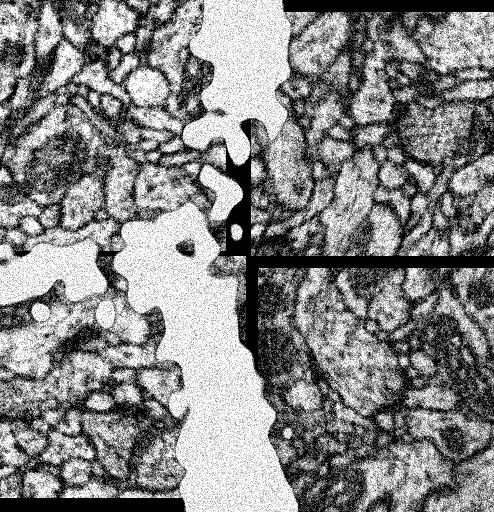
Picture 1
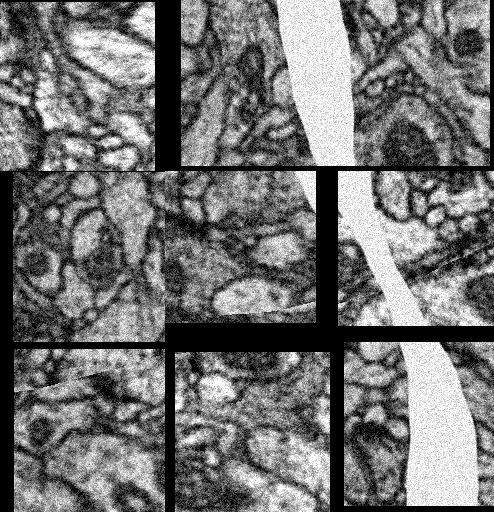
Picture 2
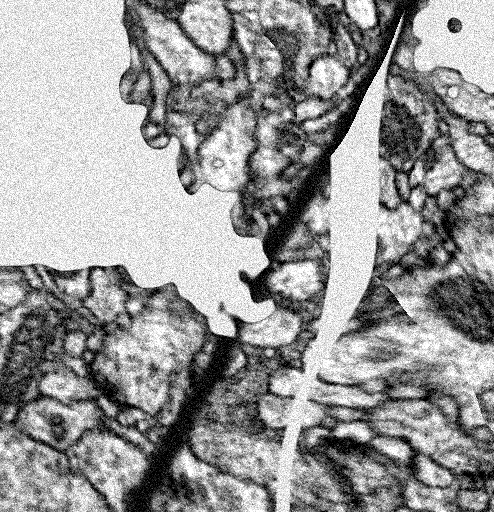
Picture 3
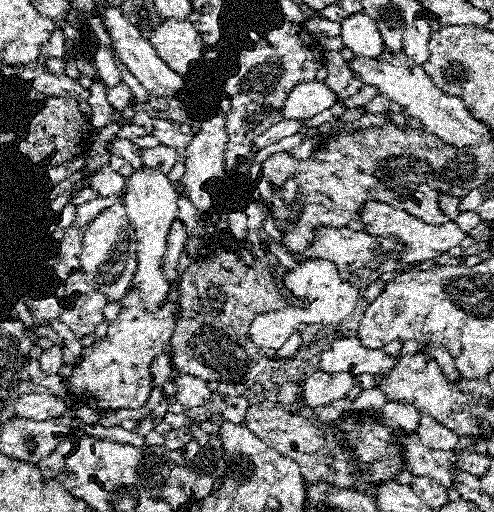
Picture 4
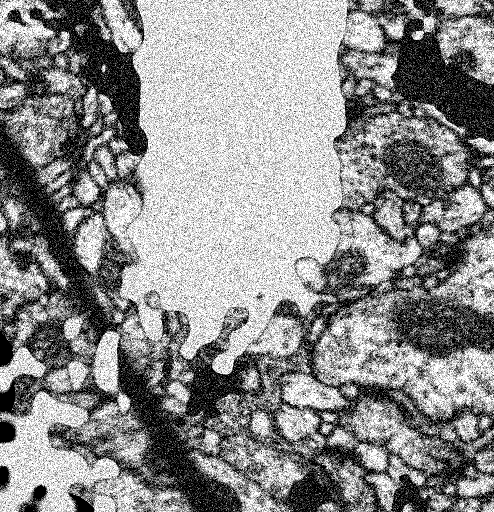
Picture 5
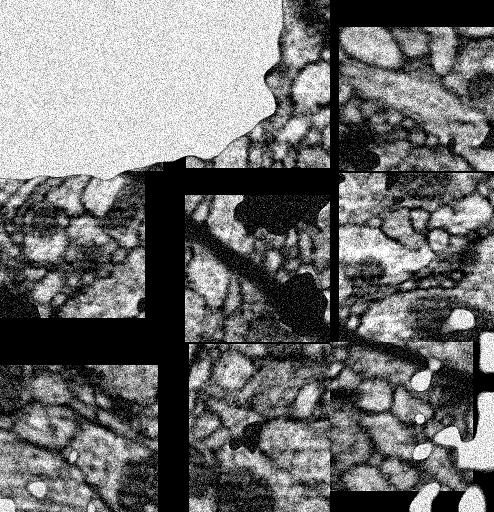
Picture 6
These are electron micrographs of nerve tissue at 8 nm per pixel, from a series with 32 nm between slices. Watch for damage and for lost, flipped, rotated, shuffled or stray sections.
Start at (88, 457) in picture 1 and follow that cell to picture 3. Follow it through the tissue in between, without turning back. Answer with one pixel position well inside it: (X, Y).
(441, 502)

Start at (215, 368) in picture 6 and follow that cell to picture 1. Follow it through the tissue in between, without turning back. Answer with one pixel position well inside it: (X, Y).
(306, 396)

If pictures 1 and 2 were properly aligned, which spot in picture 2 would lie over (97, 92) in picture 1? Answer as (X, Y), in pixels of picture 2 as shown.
(388, 77)

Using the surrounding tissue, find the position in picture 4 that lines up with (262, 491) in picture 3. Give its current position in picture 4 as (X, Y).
(295, 465)

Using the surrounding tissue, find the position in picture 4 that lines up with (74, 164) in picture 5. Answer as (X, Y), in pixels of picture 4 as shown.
(93, 160)

